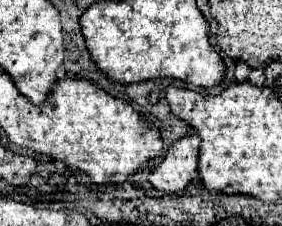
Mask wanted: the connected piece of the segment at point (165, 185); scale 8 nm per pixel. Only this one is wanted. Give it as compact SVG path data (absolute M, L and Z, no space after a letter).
M187 134L169 148L169 154L149 176L155 190L179 194L199 176L199 142L197 134Z

